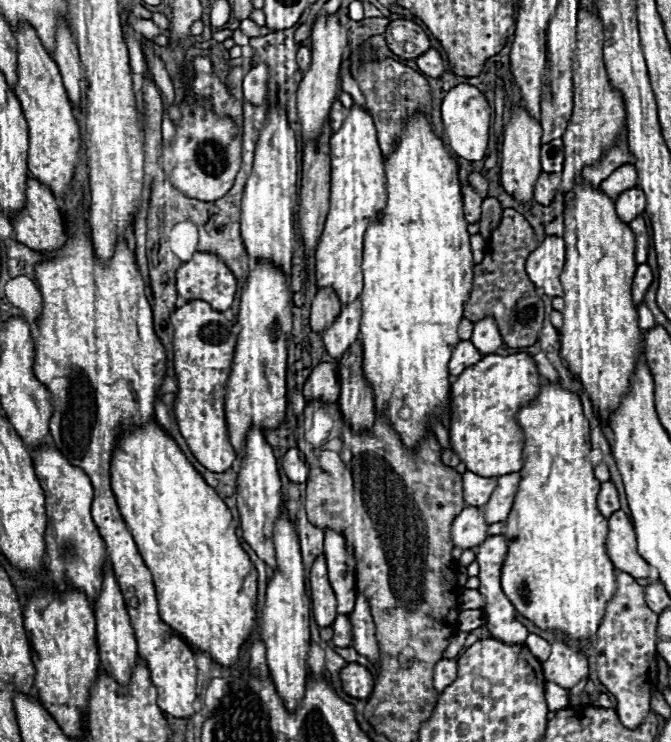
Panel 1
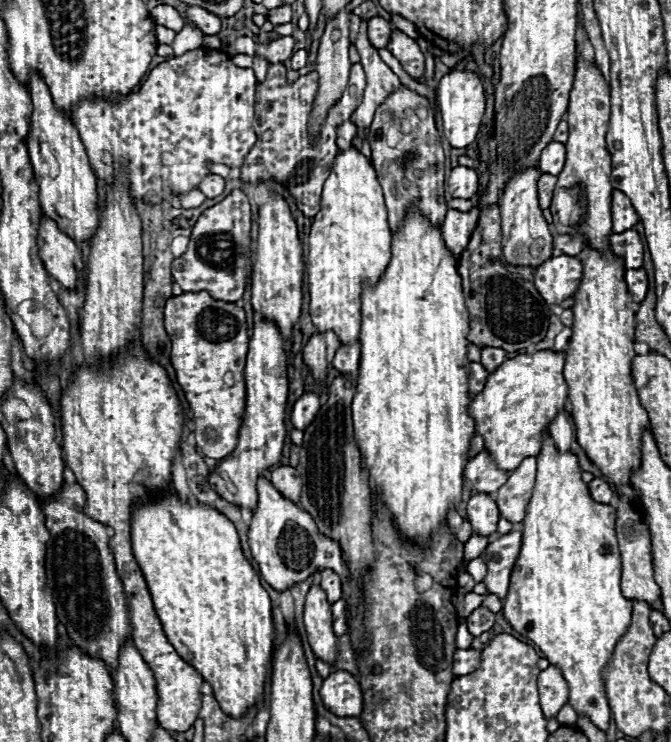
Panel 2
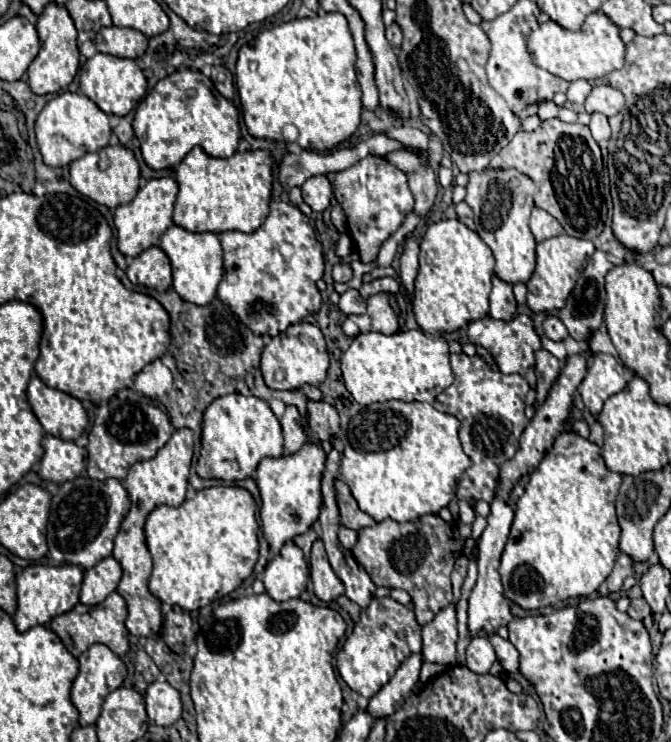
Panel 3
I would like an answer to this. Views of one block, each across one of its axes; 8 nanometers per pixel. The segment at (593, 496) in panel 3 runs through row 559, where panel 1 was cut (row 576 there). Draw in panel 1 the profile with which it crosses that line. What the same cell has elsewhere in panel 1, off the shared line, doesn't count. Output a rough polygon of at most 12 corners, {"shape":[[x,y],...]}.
{"shape":[[544,382],[502,590],[596,642],[618,584],[574,392]]}

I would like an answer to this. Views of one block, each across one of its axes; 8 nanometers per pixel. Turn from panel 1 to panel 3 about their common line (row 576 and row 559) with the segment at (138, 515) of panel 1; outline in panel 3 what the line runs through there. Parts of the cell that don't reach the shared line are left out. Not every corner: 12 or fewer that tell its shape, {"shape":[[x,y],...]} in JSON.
{"shape":[[212,486],[144,530],[150,592],[198,610],[258,560],[256,502]]}

